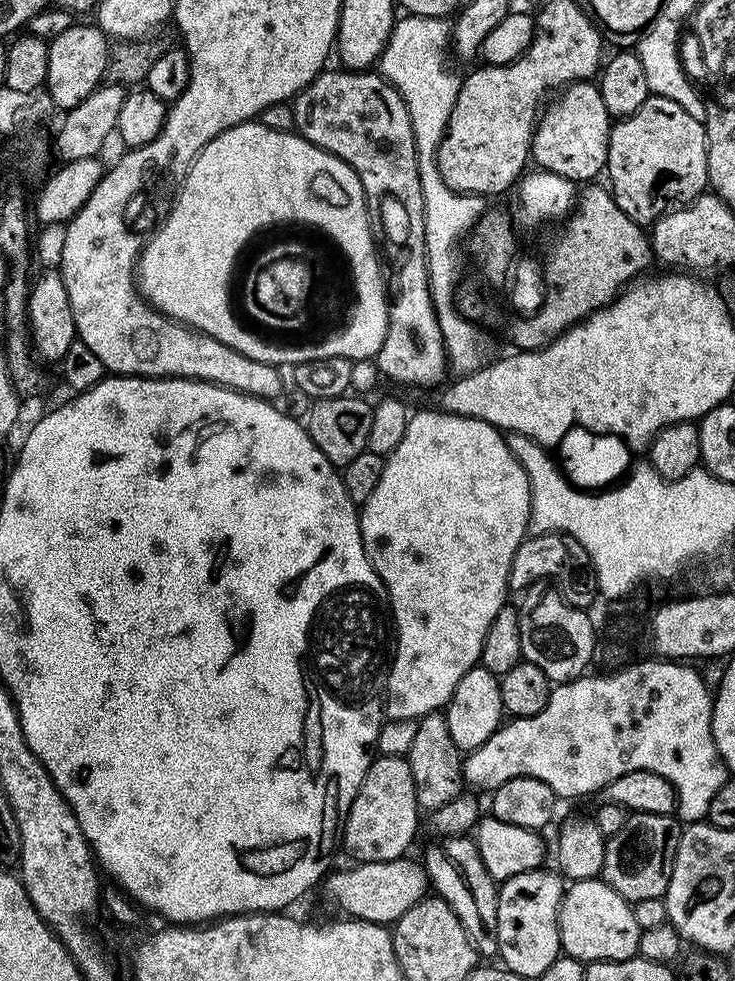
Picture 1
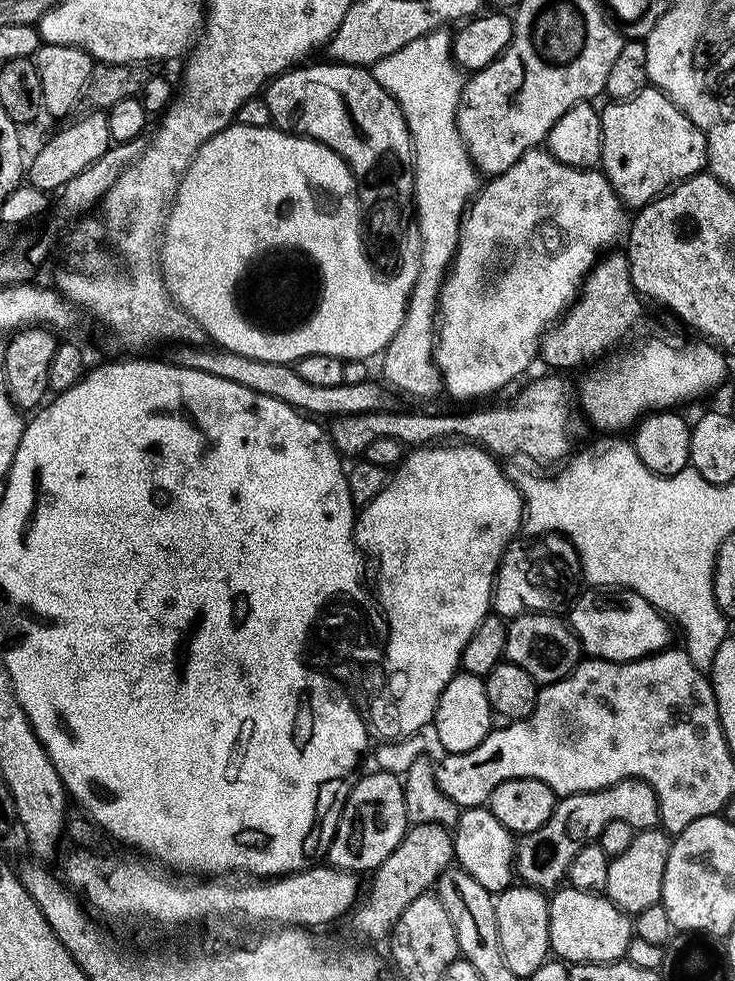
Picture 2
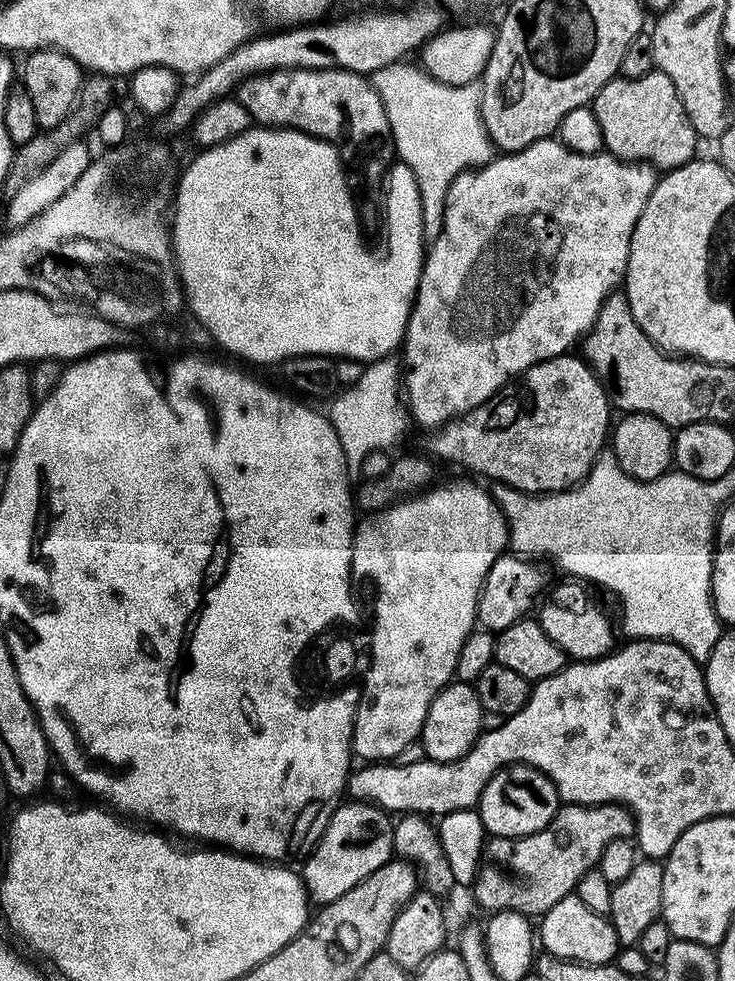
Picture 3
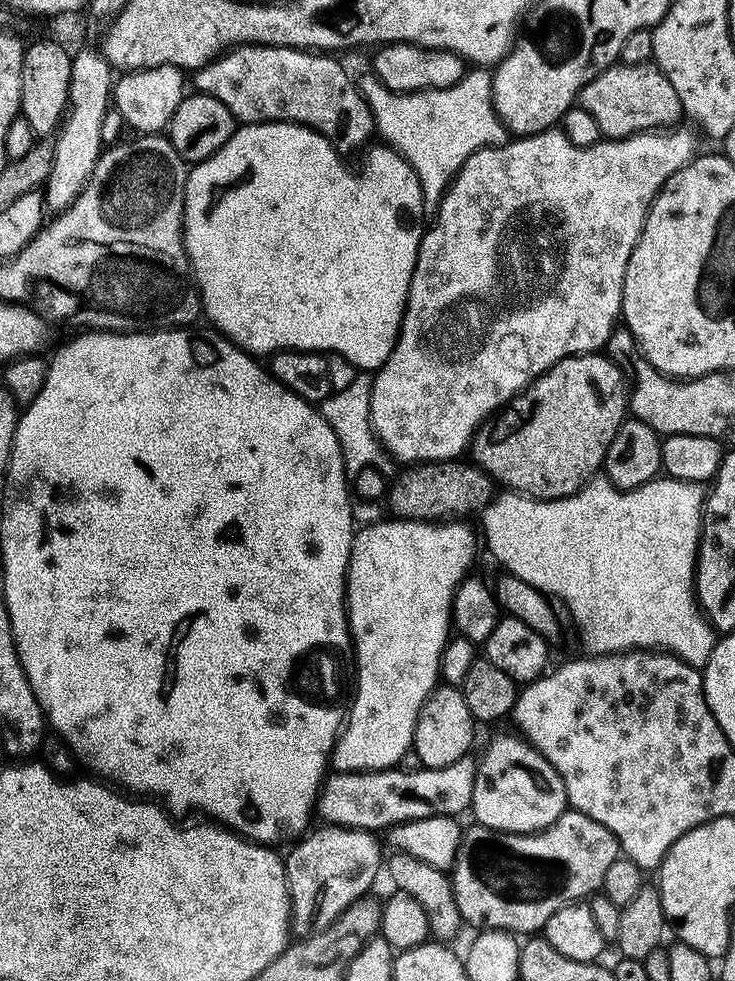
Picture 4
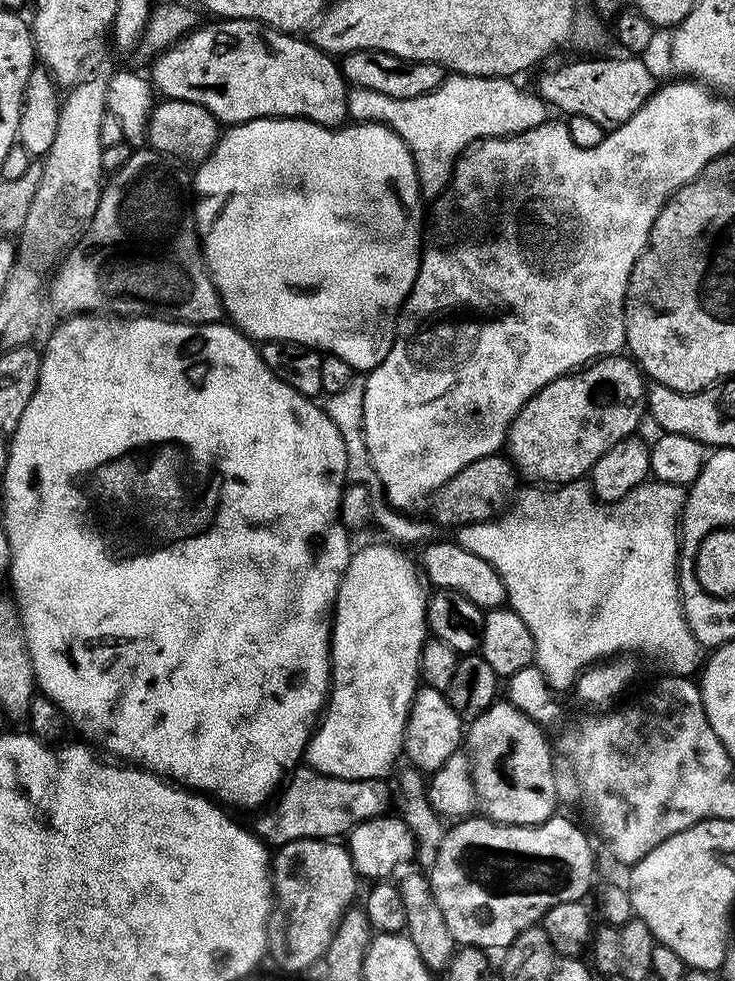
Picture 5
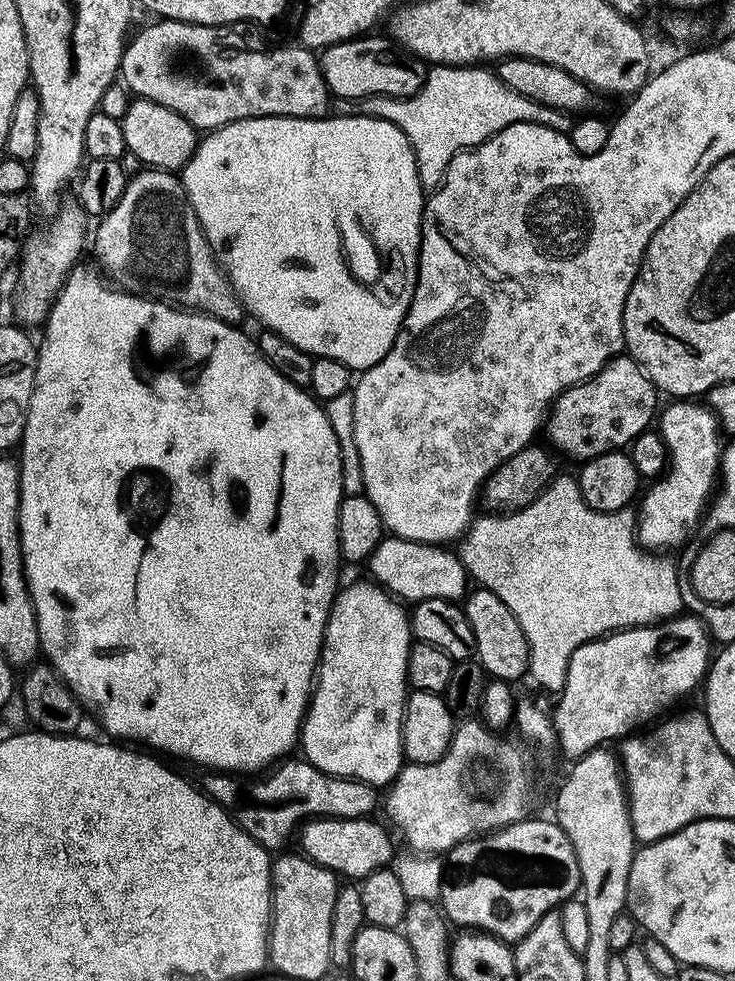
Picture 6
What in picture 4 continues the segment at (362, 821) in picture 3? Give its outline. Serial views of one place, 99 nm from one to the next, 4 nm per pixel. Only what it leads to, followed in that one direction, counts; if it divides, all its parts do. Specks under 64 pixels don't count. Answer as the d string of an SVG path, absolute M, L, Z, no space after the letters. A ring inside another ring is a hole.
M320 826L320 829L309 831L299 841L300 844L284 860L284 873L288 879L288 900L292 903L290 928L297 937L310 936L321 932L331 924L348 905L365 895L364 892L382 872L382 856L380 860L380 844L373 833L363 828L342 828L339 826Z

